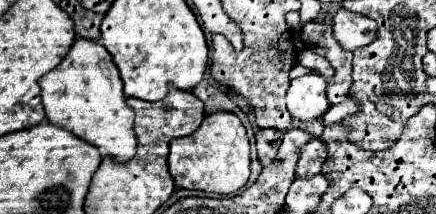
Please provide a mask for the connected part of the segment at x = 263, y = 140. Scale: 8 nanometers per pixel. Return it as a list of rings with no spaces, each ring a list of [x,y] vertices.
[[[262,129],[256,133],[256,147],[258,147],[258,159],[260,163],[266,167],[266,165],[272,165],[276,163],[276,151],[280,147],[280,141],[282,141],[282,131],[278,129]]]

